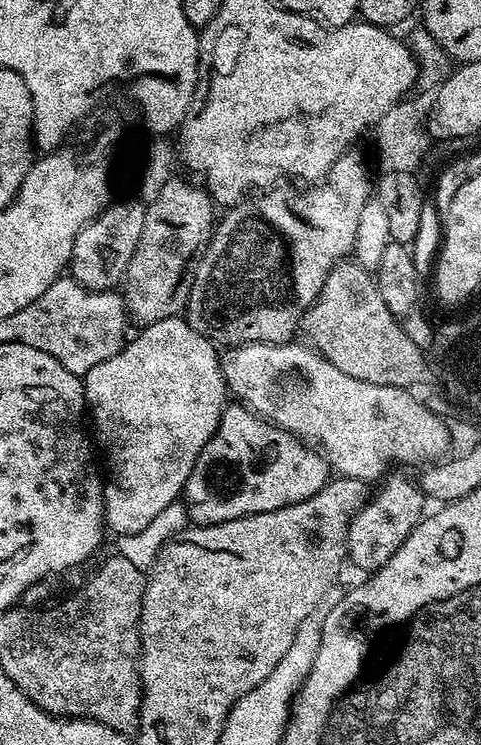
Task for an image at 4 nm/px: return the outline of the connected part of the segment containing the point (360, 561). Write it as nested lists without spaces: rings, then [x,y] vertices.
[[[390,476],[383,481],[385,484],[377,492],[375,489],[374,495],[356,512],[348,525],[347,557],[353,560],[354,568],[360,572],[364,571],[364,574],[377,572],[382,566],[386,566],[388,559],[403,546],[406,538],[420,525],[420,521],[426,515],[426,509],[424,509],[426,497],[419,487],[413,481],[411,484],[404,476]]]

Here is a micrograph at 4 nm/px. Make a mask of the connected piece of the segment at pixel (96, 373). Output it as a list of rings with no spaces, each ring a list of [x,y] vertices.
[[[183,315],[162,318],[162,322],[154,322],[139,329],[136,337],[129,339],[123,348],[114,354],[114,358],[106,358],[106,362],[98,362],[98,366],[88,369],[82,379],[84,381],[84,399],[87,411],[90,413],[90,420],[96,423],[96,432],[100,435],[100,444],[104,447],[104,456],[108,459],[108,476],[104,480],[104,522],[109,533],[119,538],[126,534],[138,534],[138,530],[146,530],[150,522],[154,522],[157,514],[162,514],[166,506],[177,503],[181,499],[184,486],[194,470],[194,462],[198,454],[202,454],[202,446],[210,442],[210,438],[216,433],[216,427],[220,416],[226,407],[226,385],[224,375],[220,372],[221,353],[213,341],[208,340],[198,330],[189,326]]]

